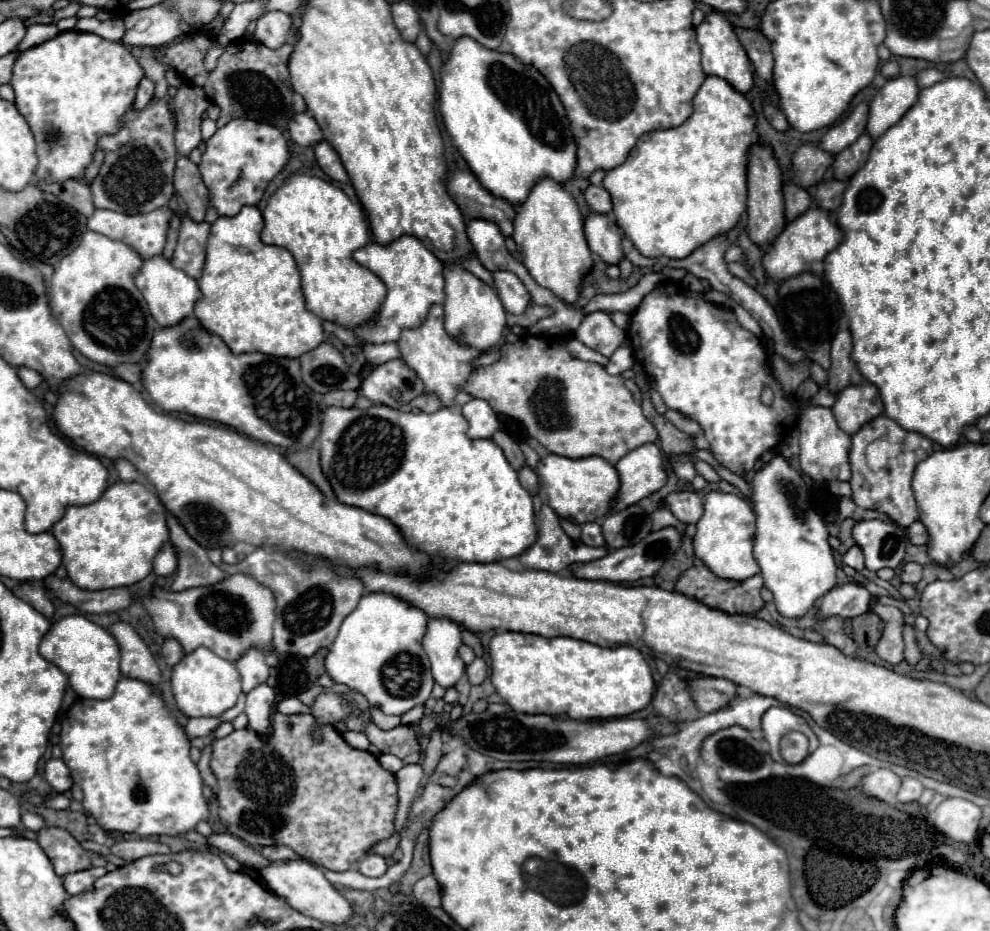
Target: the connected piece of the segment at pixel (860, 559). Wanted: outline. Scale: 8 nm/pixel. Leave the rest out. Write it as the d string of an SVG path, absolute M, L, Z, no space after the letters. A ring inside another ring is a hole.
M858 545L850 547L848 553L842 557L842 563L844 565L850 565L856 571L862 571L864 569L864 553L862 553L862 549Z

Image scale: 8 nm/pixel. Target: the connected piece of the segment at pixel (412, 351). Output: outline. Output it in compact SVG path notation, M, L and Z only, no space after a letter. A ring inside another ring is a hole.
M432 305L426 319L416 329L404 329L398 339L398 347L406 365L412 367L424 381L424 391L436 393L446 407L452 407L458 387L468 379L472 371L472 361L480 355L478 349L462 347L446 333L442 305Z

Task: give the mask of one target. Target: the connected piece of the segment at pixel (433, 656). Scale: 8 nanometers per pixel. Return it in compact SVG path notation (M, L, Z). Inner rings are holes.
M432 617L428 619L428 631L422 645L430 657L436 683L442 687L454 687L466 669L458 655L462 645L462 627L446 617Z

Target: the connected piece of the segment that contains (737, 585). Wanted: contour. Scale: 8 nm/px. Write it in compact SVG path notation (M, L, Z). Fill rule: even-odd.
M700 565L700 567L692 567L688 569L676 583L676 591L688 595L688 597L694 597L698 599L700 603L712 607L712 609L720 609L724 613L754 613L758 611L764 601L760 597L760 589L764 587L764 581L762 581L762 575L754 575L746 581L730 581L730 579L722 579L718 575L714 575L708 567Z

